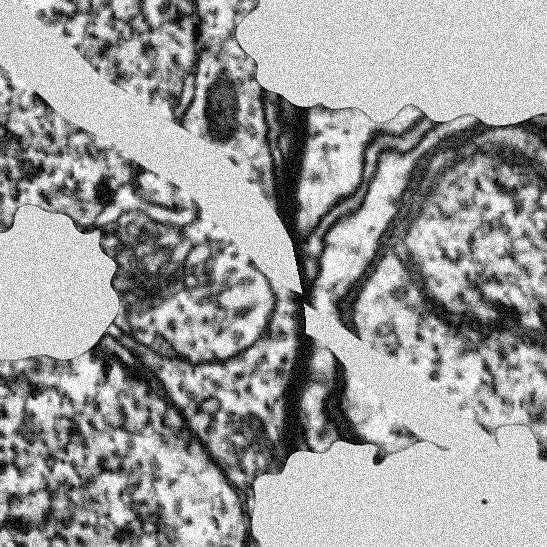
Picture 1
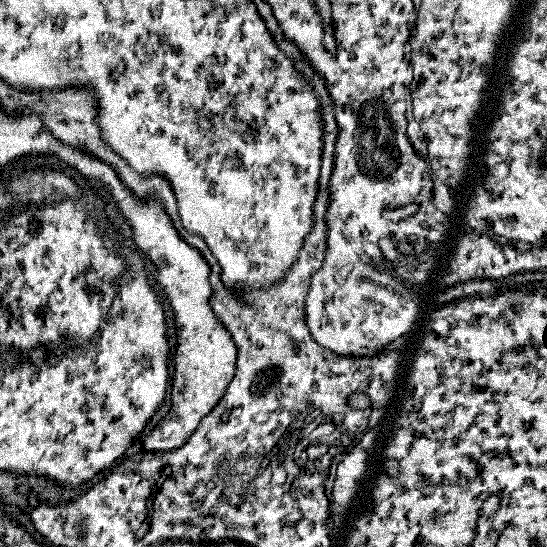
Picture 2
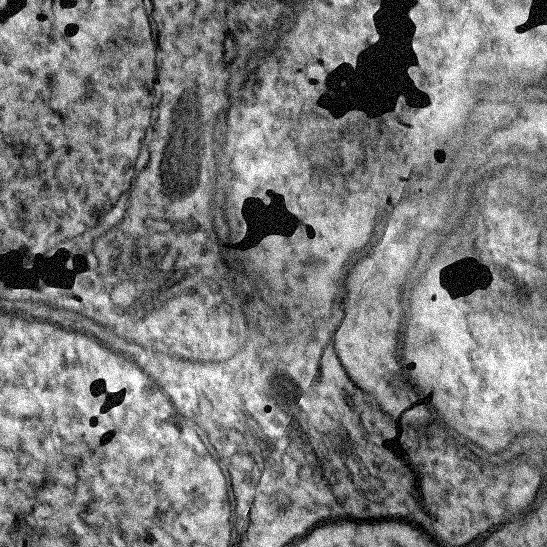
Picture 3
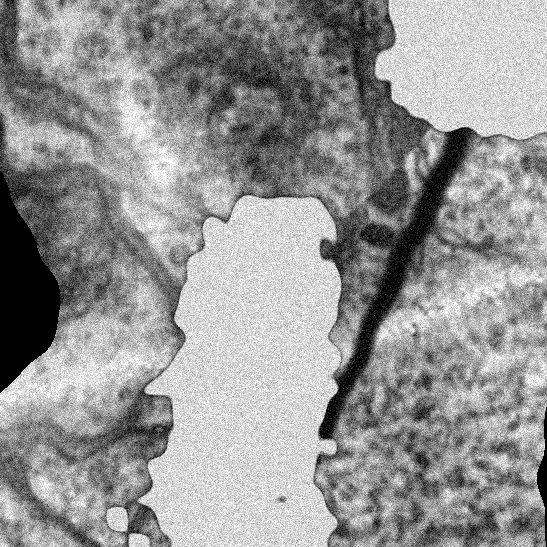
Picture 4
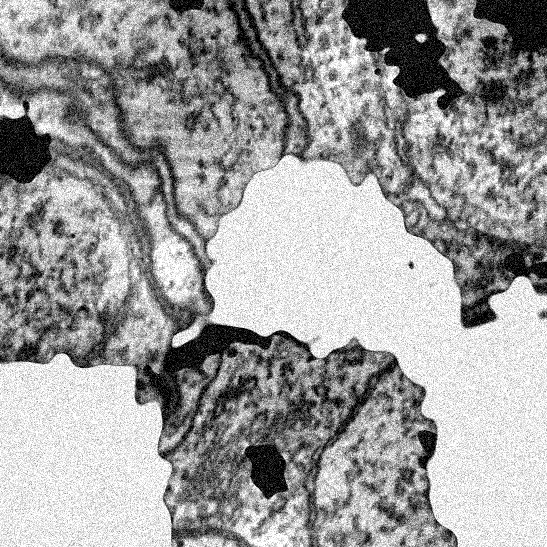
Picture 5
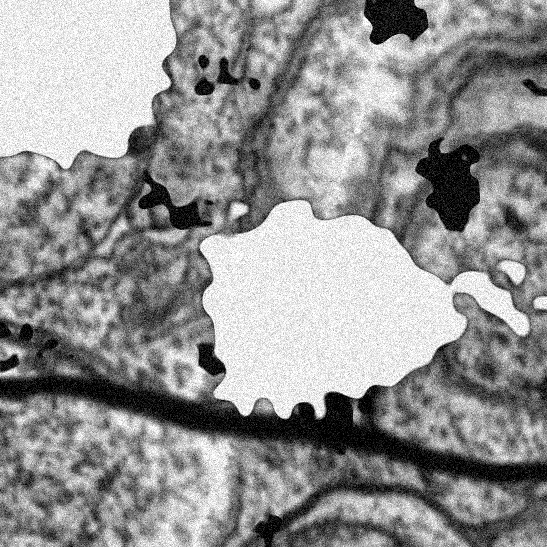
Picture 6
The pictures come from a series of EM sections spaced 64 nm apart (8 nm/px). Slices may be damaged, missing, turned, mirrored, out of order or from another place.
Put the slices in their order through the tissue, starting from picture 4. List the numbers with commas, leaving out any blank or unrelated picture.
4, 3, 2, 1, 5, 6

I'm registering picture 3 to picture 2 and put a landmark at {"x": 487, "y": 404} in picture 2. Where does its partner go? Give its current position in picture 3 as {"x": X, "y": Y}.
{"x": 28, "y": 430}

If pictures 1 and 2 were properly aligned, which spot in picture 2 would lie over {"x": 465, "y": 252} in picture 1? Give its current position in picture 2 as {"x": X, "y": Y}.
{"x": 80, "y": 286}

